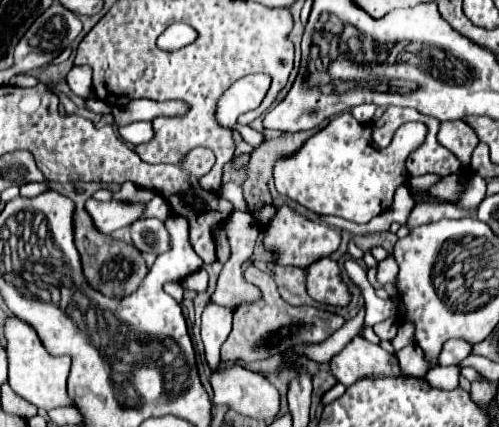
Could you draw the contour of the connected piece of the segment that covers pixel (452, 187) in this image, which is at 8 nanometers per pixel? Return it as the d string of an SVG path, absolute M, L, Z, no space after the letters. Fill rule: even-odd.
M387 107L383 117L375 125L371 125L371 129L367 125L363 127L361 123L357 123L357 119L351 113L337 115L325 129L321 129L321 133L313 135L297 155L275 163L273 177L275 177L277 191L283 197L297 201L299 205L303 205L305 209L317 215L335 215L351 223L365 225L375 215L391 207L395 189L405 183L405 159L413 151L407 159L409 175L433 173L433 175L445 177L439 181L439 185L433 185L431 189L425 189L425 191L411 187L411 195L417 199L417 203L423 203L423 195L429 195L431 199L445 201L445 203L459 201L459 195L465 191L465 183L469 179L467 171L469 171L471 153L479 143L477 135L467 123L443 121L439 129L439 121L435 117L421 115L419 111L409 107ZM407 121L421 121L421 123L407 123ZM371 129L373 129L373 139L371 139ZM373 141L385 147L389 143L391 145L387 149L379 149L373 145ZM459 161L461 161L461 173L455 173L459 171Z

